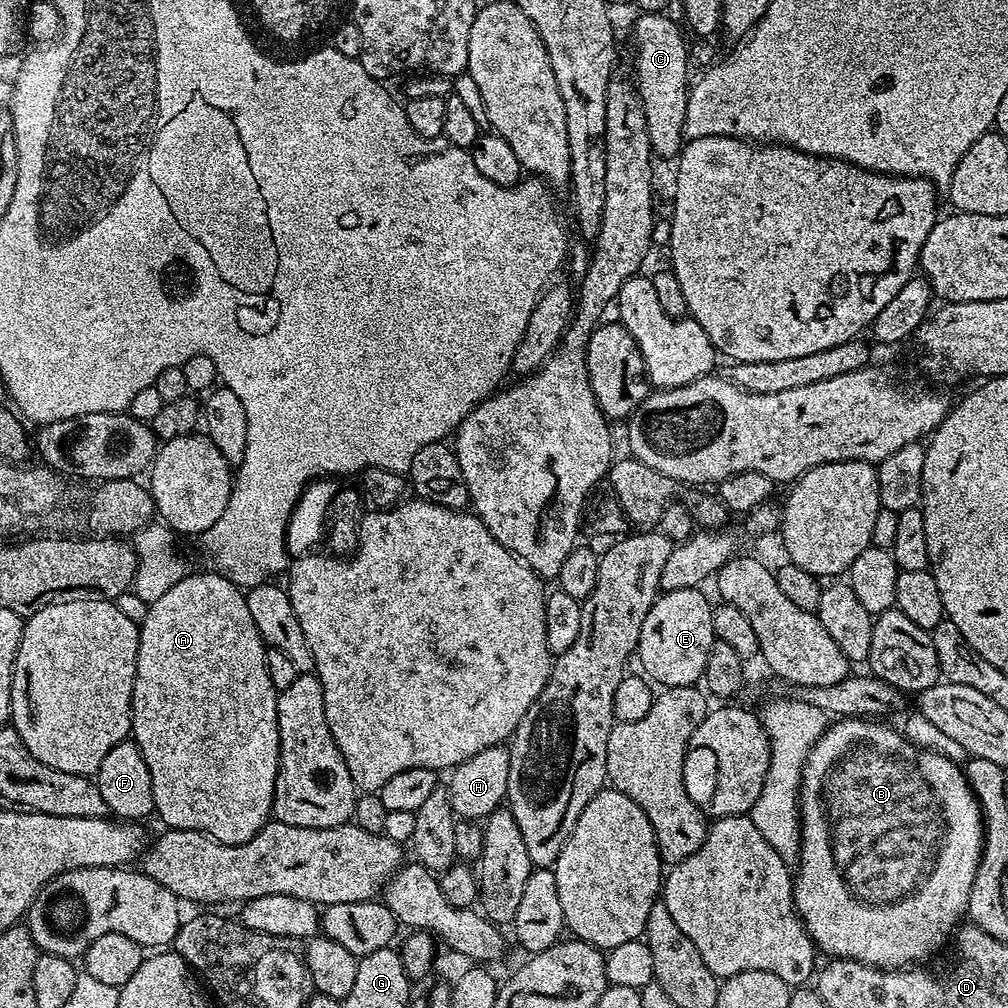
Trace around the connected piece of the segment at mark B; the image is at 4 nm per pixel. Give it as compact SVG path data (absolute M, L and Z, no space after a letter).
M876 718L837 719L829 723L808 751L800 775L800 858L794 872L792 893L800 923L807 930L813 945L823 955L825 952L825 957L857 960L872 968L899 970L927 961L924 960L927 956L934 955L947 940L949 943L950 937L965 919L970 890L974 886L980 855L984 852L984 814L959 763L956 765L950 757L940 752L931 752L928 748L911 744L902 733L895 732L884 723L888 722Z

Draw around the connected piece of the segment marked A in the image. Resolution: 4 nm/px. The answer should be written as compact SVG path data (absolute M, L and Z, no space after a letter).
M215 570L196 572L184 575L180 581L162 598L149 604L148 613L140 623L140 641L138 642L138 662L134 678L134 694L132 695L132 730L131 739L136 741L138 750L150 770L152 783L152 806L155 815L160 815L165 829L194 830L205 832L223 844L241 844L250 842L254 834L263 824L267 824L272 816L272 799L276 775L280 765L280 739L278 738L278 706L276 687L270 682L270 674L266 674L266 641L260 636L258 626L254 626L254 618L250 618L250 606L247 595L235 584L229 582Z

